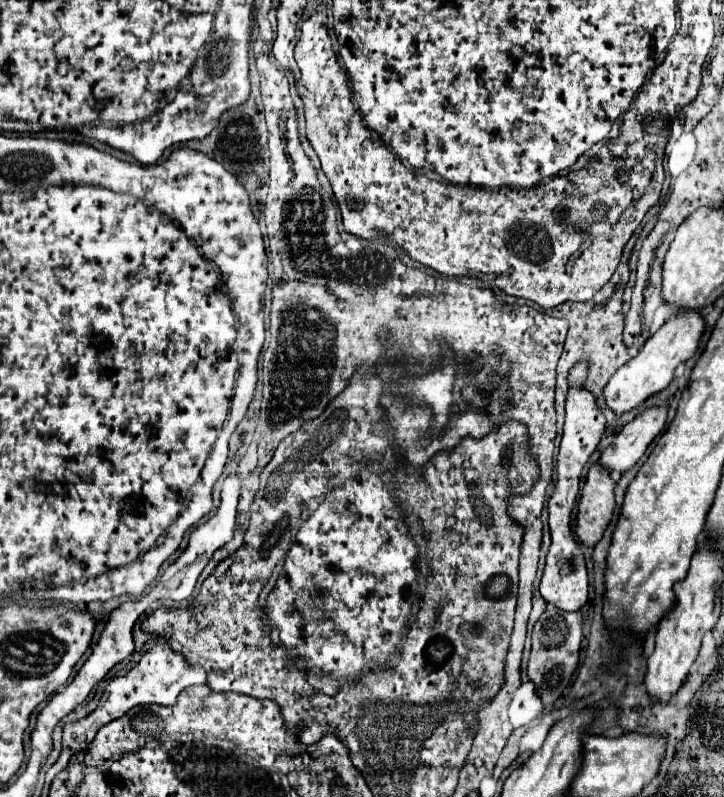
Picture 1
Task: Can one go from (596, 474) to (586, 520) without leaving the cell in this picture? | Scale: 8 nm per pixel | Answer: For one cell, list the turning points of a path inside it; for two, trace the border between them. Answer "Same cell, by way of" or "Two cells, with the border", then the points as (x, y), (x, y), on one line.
Same cell, by way of (595, 497)

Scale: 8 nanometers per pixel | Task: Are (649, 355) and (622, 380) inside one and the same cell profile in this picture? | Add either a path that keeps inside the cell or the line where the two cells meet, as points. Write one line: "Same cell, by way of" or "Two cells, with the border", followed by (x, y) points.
Same cell, by way of (625, 384)

